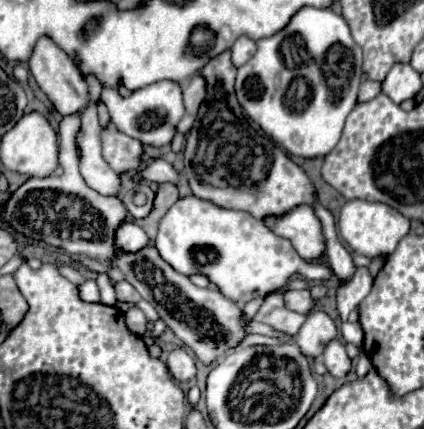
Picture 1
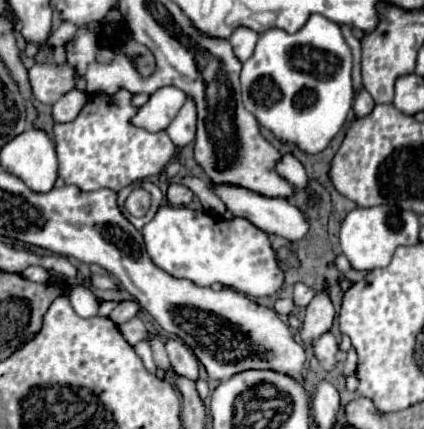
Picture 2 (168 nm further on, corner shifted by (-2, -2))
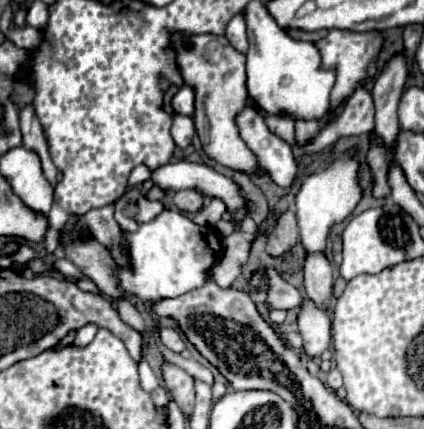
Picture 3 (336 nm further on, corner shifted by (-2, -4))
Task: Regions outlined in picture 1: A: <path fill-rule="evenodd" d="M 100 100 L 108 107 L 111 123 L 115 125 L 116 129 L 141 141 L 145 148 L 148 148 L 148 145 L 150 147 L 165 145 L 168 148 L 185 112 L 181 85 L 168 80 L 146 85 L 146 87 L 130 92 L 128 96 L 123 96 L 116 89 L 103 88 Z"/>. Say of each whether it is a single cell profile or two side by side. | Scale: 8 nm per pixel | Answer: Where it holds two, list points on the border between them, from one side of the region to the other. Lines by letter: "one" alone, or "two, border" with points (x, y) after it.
A: one

